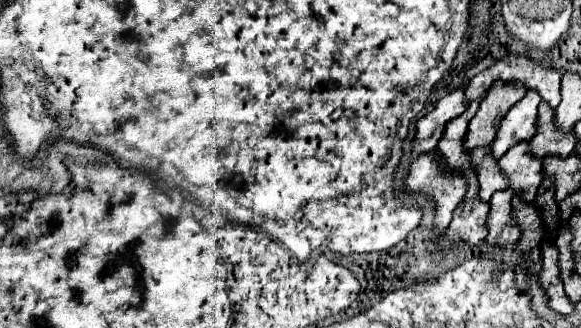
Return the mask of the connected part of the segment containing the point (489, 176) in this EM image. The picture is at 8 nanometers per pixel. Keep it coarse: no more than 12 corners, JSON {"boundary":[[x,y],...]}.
{"boundary":[[490,147],[472,149],[480,197],[508,189],[508,179],[490,155]]}

